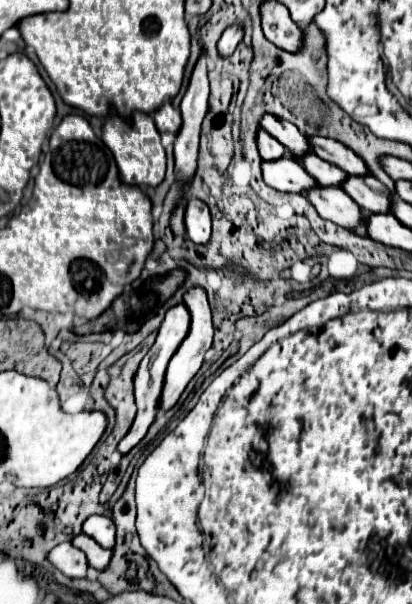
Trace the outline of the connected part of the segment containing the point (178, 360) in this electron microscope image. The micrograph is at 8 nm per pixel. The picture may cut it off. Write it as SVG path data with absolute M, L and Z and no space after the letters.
M198 285L188 289L184 293L184 305L190 311L190 331L188 331L186 339L182 341L182 345L178 347L178 351L174 353L174 357L168 363L168 369L166 369L166 375L164 375L162 393L160 393L160 405L158 405L160 411L168 411L168 409L172 409L176 405L176 401L182 395L182 391L190 383L190 379L198 373L198 369L200 369L200 365L204 361L204 353L212 345L212 331L214 329L212 329L212 311L210 311L210 305L208 305L208 299L206 299L206 291L202 287L198 287Z

